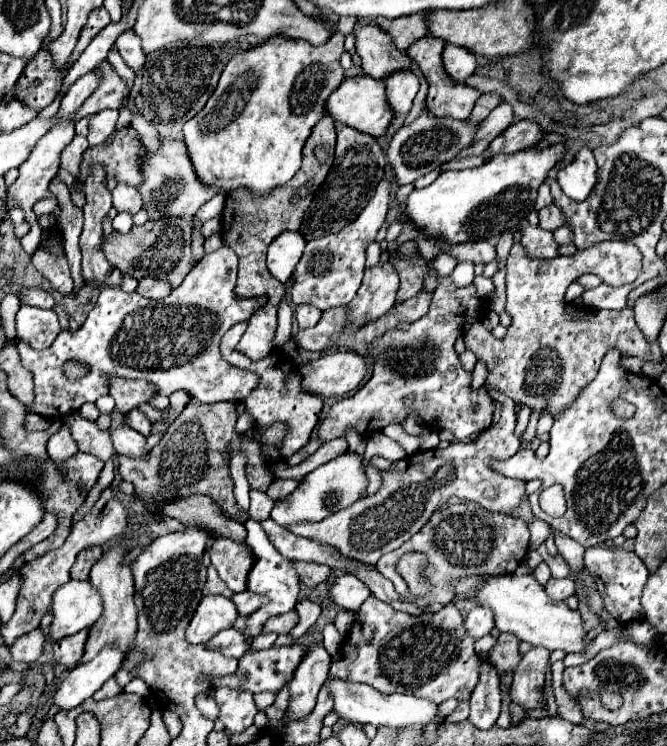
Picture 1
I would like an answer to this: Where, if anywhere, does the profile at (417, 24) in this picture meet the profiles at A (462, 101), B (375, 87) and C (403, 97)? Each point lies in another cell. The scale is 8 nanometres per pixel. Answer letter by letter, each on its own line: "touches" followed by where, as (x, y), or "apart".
A: touches (415, 41)
B: apart
C: apart

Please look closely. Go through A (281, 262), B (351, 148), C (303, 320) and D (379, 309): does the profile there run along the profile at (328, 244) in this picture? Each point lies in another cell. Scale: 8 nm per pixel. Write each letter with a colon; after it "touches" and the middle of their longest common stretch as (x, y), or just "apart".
A: touches (298, 262)
B: touches (355, 217)
C: touches (310, 305)
D: touches (358, 288)

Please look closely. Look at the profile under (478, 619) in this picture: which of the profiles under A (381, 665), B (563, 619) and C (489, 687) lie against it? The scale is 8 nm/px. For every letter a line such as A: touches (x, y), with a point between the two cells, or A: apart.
A: touches (466, 631)
B: touches (492, 612)
C: apart

